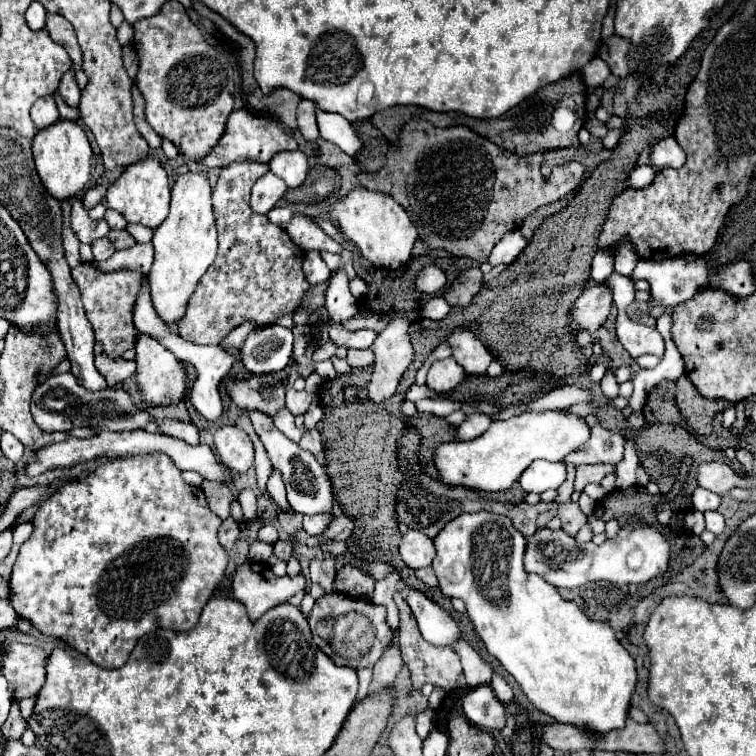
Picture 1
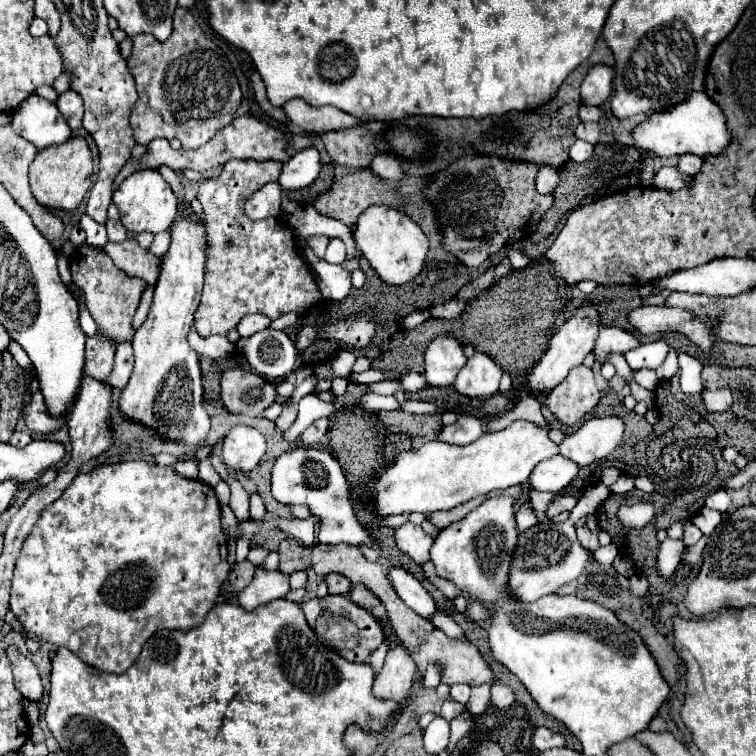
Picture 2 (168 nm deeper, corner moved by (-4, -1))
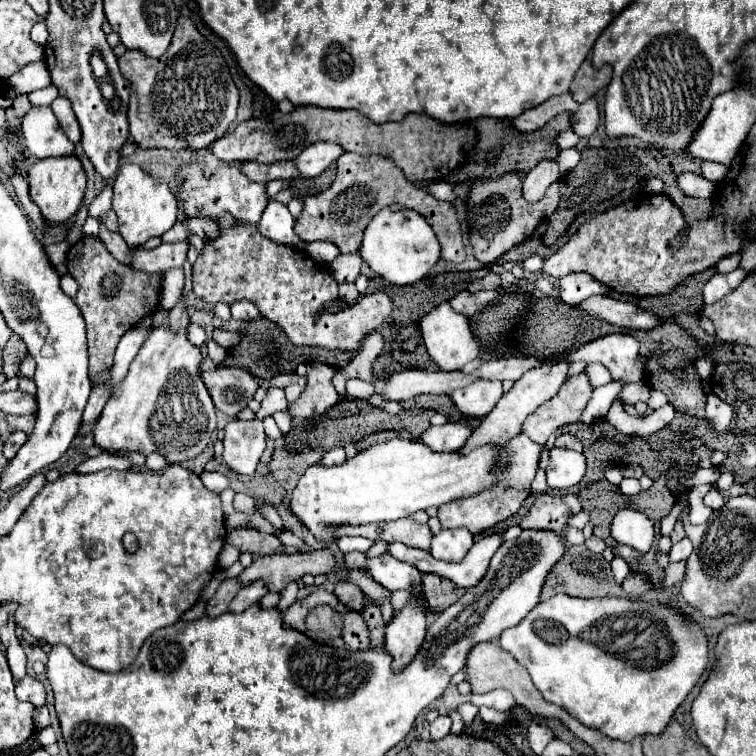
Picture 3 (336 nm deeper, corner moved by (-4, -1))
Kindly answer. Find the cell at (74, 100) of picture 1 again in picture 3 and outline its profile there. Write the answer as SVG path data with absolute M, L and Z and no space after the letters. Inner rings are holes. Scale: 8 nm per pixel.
M58 96L58 98L50 104L50 108L52 108L54 116L58 118L58 122L60 122L62 130L66 132L66 136L68 136L74 144L78 144L78 142L80 142L80 126L78 126L78 120L76 120L72 108L70 108L70 102L68 102L66 98Z

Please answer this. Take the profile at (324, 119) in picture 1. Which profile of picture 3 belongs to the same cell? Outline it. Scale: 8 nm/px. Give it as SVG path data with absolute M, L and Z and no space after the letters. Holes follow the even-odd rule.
M438 180L438 182L428 184L428 186L424 186L424 190L430 190L434 198L444 200L444 202L450 202L450 204L454 204L454 200L456 200L454 186L450 182L444 182L444 180Z

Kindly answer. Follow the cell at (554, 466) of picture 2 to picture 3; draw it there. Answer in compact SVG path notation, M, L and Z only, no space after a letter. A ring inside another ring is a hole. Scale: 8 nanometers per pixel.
M552 448L546 466L550 488L570 488L576 486L586 472L586 458L576 450Z

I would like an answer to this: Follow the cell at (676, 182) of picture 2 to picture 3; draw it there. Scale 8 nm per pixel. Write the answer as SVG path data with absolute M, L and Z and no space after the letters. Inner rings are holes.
M686 172L678 176L678 186L686 196L694 196L694 198L714 198L716 194L716 186L712 182L708 182L706 178Z

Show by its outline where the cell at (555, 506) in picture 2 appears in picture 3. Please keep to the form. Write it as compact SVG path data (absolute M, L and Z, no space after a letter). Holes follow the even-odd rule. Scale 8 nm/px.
M542 494L526 514L526 518L520 522L520 528L532 528L532 530L552 530L556 534L562 534L568 526L568 518L578 514L582 510L580 500L574 494L566 496L550 496Z

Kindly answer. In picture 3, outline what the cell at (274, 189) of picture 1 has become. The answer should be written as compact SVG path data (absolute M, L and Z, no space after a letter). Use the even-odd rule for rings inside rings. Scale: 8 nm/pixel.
M188 162L188 164L180 166L178 180L180 180L180 186L178 186L176 198L182 202L186 216L216 218L216 216L228 212L240 222L256 224L260 220L262 208L266 206L266 200L268 200L264 184L246 180L246 176L238 168L238 162L220 162L220 166L216 168L216 172L210 178L206 178L202 174L198 162Z

